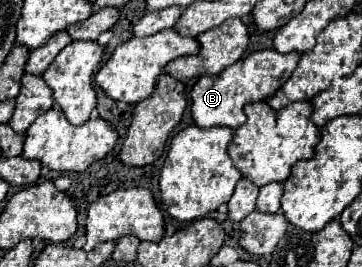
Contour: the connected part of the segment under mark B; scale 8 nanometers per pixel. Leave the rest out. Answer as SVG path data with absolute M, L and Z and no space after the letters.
M269 48L241 58L239 62L223 70L219 76L201 76L191 88L193 122L201 128L211 128L211 126L227 126L231 130L239 128L245 122L243 106L247 102L267 100L267 96L275 94L275 90L289 80L289 76L297 68L297 62L299 62L297 52L279 54L277 50Z

